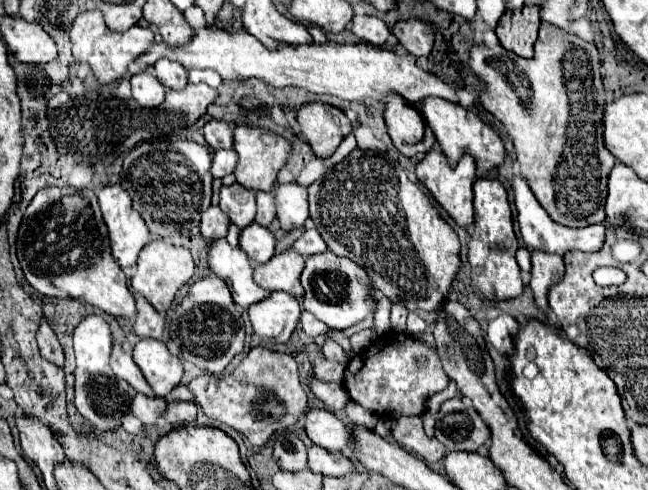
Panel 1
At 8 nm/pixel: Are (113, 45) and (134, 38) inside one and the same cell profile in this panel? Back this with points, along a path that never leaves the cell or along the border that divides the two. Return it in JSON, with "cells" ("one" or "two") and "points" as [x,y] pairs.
{"cells":"one","points":[[123,43]]}

